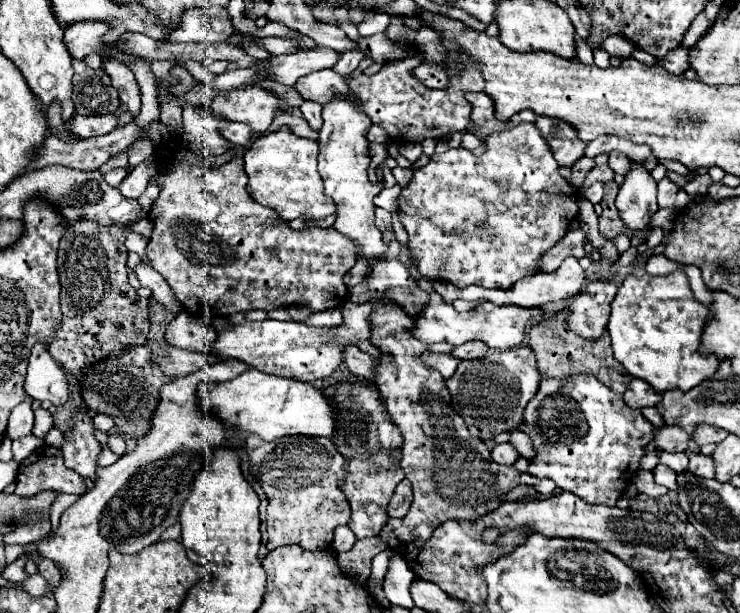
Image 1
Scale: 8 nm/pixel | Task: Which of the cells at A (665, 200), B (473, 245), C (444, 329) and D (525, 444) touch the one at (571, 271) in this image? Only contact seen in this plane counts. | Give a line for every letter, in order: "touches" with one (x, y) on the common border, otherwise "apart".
A: apart
B: touches (518, 280)
C: touches (517, 306)
D: apart

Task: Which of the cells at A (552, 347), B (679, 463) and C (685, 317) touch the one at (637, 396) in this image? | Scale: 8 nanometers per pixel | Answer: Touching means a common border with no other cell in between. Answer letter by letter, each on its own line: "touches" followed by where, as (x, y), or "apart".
A: touches (627, 385)
B: apart
C: touches (648, 383)

